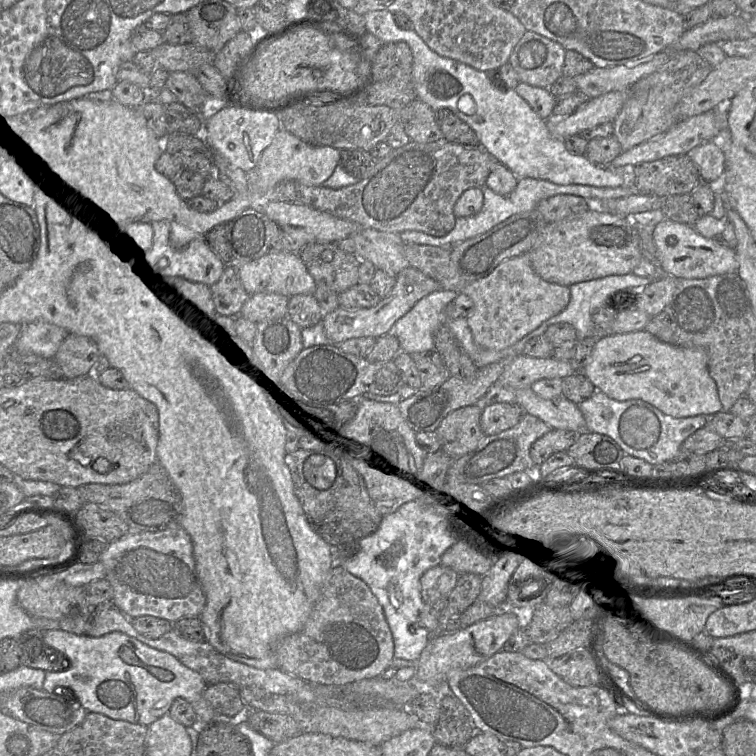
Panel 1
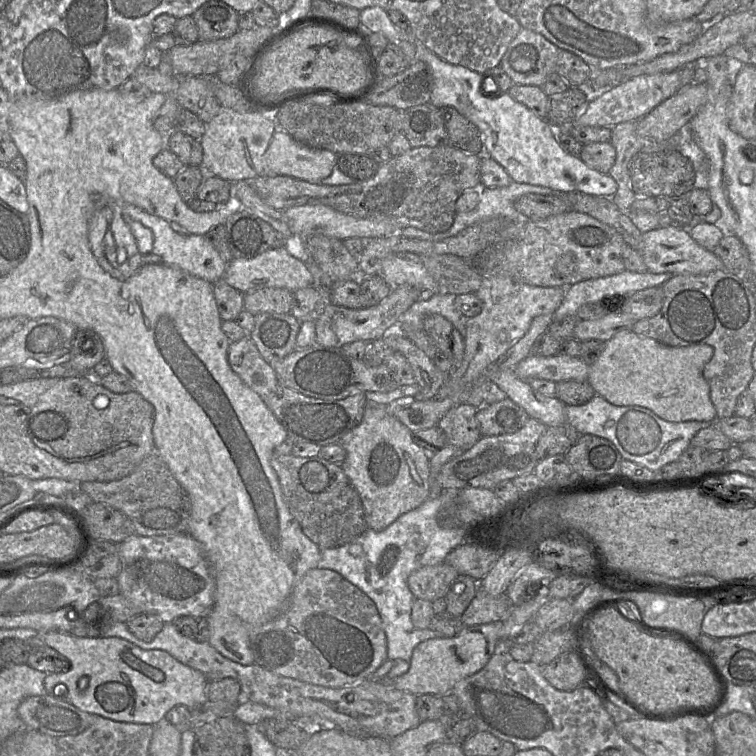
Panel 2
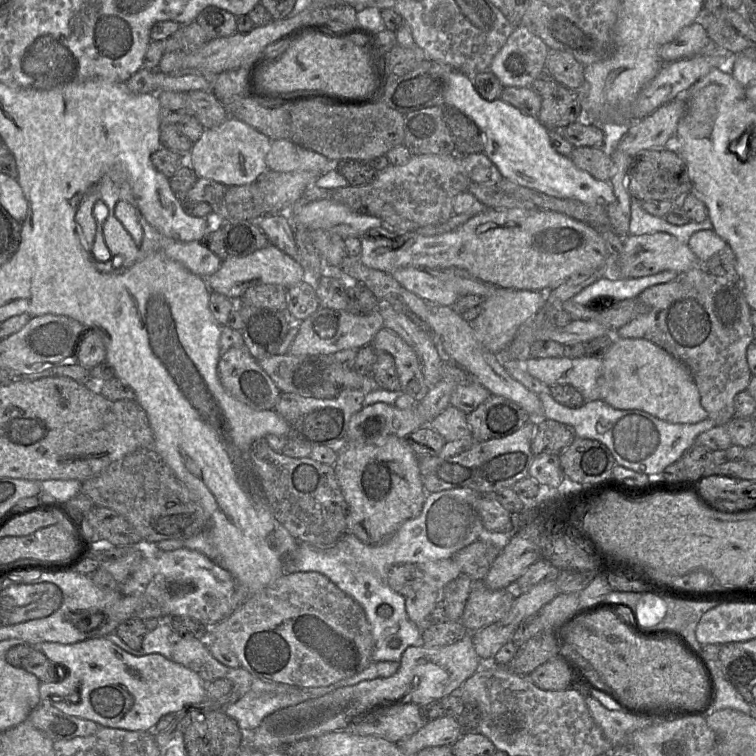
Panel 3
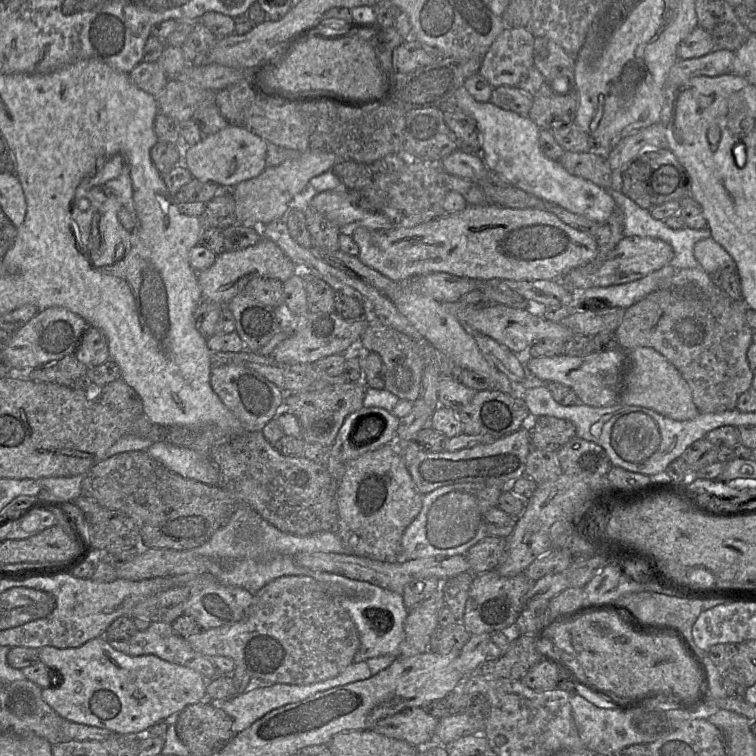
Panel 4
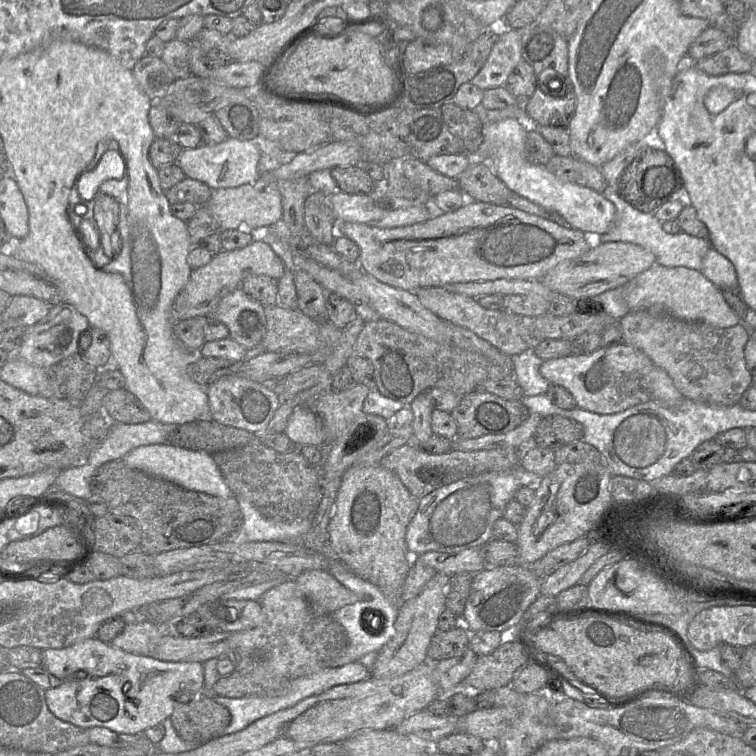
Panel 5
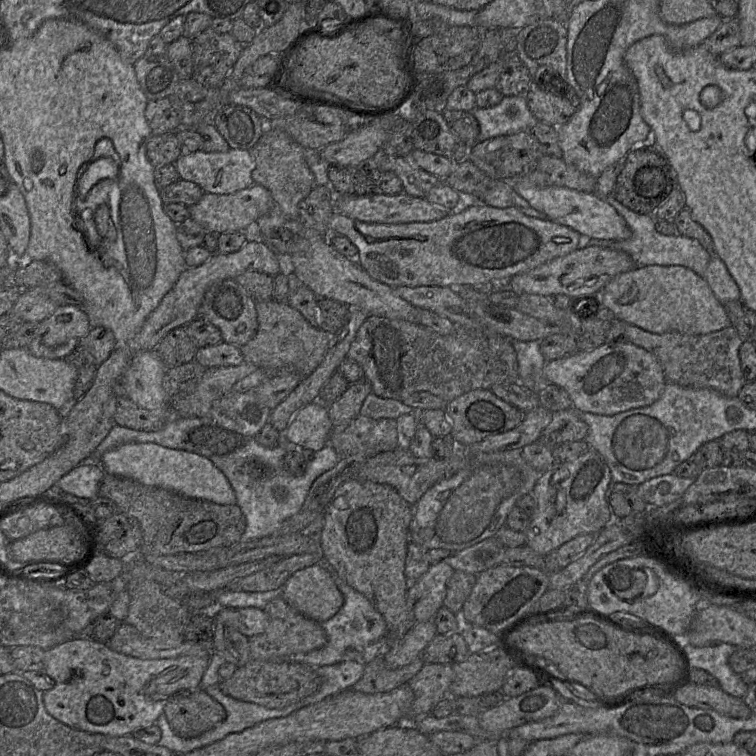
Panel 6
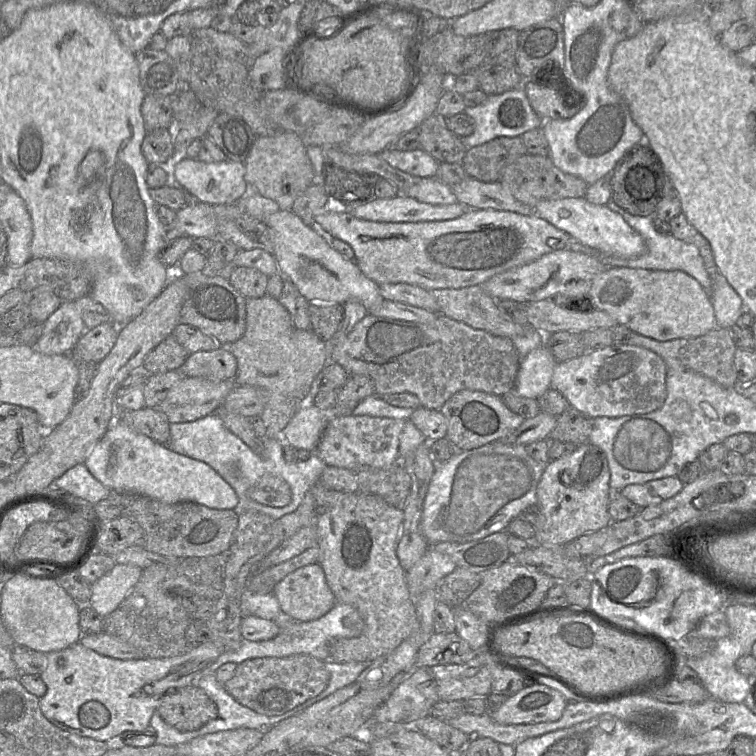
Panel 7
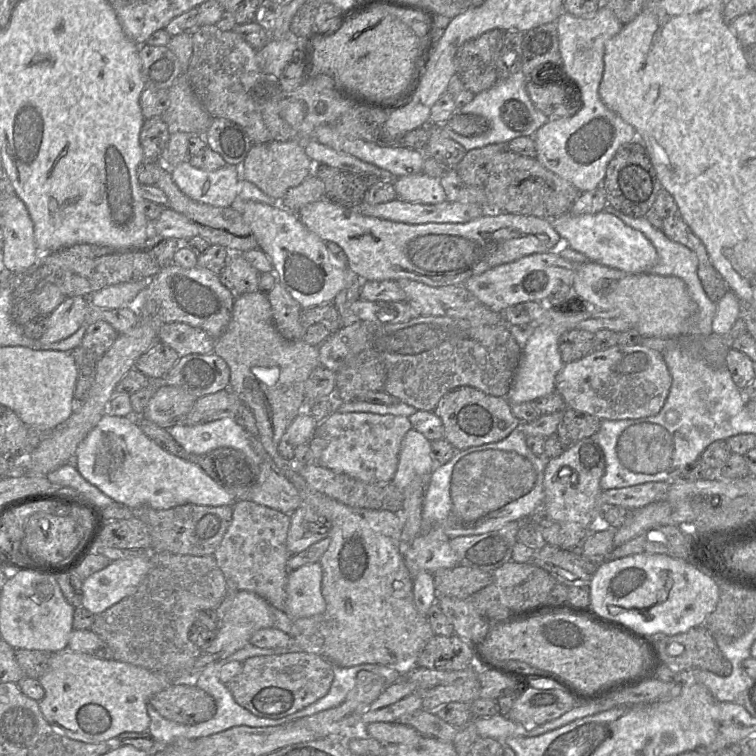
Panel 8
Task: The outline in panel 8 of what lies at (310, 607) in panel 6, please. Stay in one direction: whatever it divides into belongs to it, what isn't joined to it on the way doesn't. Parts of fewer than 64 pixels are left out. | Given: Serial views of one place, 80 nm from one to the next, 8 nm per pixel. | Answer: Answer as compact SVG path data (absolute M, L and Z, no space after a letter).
M314 562L290 571L286 585L286 612L291 618L299 619L323 614L326 601L322 594L323 569Z

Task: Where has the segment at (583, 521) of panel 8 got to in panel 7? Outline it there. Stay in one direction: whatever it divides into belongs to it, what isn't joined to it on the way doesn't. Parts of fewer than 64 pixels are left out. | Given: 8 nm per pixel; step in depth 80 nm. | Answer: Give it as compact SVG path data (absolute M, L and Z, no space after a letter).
M590 442L583 443L570 455L550 460L537 486L537 504L540 516L537 518L534 542L542 546L564 546L574 539L607 527L611 522L608 504L611 501L609 486L610 470L605 453Z

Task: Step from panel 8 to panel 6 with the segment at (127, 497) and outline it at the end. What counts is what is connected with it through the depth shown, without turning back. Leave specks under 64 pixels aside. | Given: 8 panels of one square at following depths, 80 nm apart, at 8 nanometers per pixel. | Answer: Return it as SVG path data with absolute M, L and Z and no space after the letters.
M133 442L105 452L99 464L105 473L131 478L142 484L167 489L186 497L223 505L237 503L235 492L222 471L208 457L195 452L167 448L151 442Z

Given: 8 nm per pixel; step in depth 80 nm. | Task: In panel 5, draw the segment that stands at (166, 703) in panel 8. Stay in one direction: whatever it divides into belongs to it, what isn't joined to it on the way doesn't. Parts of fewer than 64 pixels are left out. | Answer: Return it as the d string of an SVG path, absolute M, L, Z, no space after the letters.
M201 692L189 702L177 702L175 699L170 720L180 738L203 745L223 735L231 714L214 700L210 692Z

